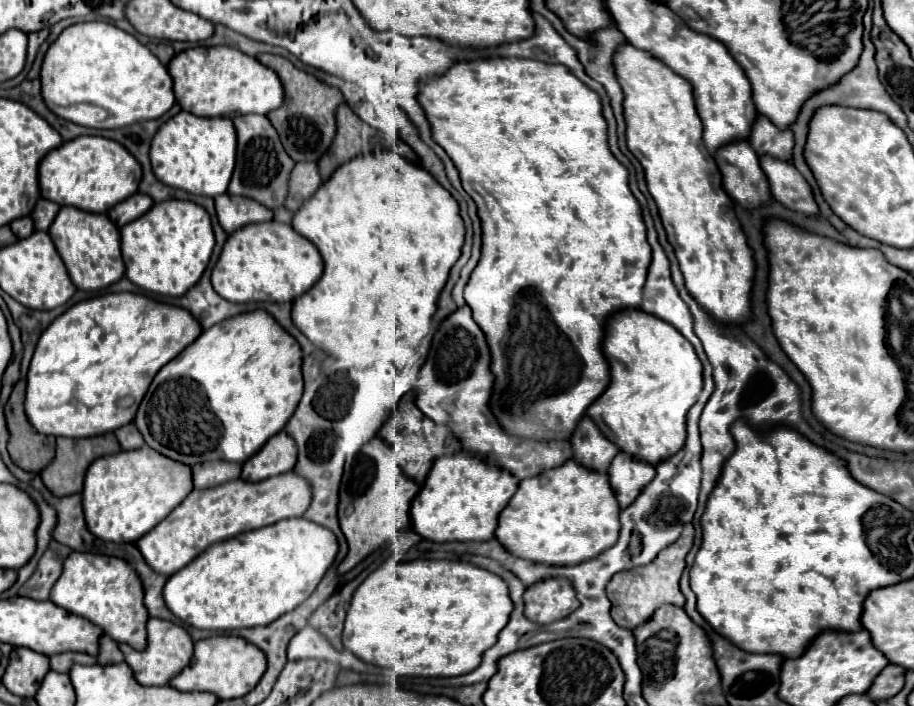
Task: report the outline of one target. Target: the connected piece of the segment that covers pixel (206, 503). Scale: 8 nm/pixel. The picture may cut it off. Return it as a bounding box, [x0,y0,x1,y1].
[137,472,311,576]

